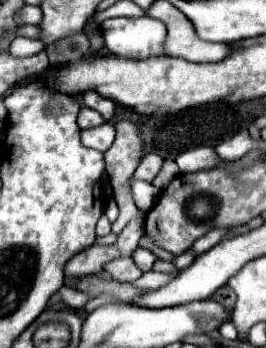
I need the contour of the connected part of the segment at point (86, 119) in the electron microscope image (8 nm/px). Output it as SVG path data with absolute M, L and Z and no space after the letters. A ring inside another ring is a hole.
M83 106L83 108L79 110L77 124L79 124L79 128L81 128L81 130L85 130L85 128L93 128L95 124L103 124L103 118L101 118L101 114L99 114L99 112L95 112L95 110L91 110L91 108Z

